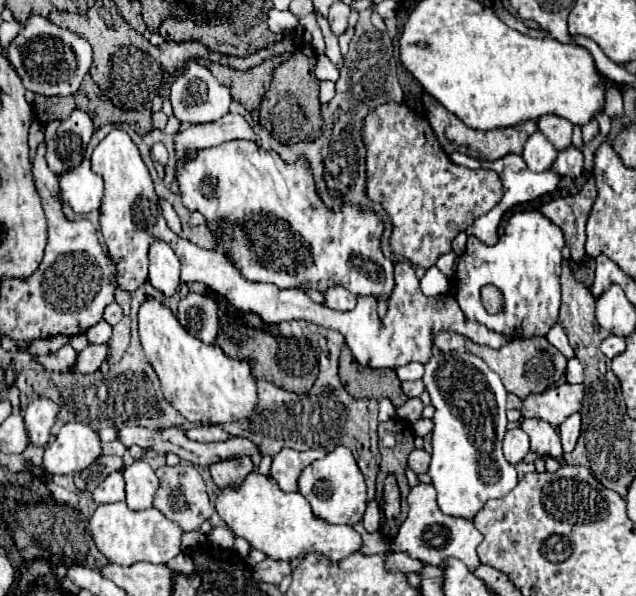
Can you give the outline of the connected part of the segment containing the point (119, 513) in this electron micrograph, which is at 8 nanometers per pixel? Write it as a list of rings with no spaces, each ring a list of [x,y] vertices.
[[[124,502],[102,504],[94,512],[94,516],[90,520],[90,528],[92,528],[92,538],[98,546],[98,550],[110,562],[120,564],[120,566],[132,566],[140,560],[146,560],[152,564],[166,564],[170,558],[180,554],[182,528],[176,522],[170,522],[156,508],[134,512]]]

